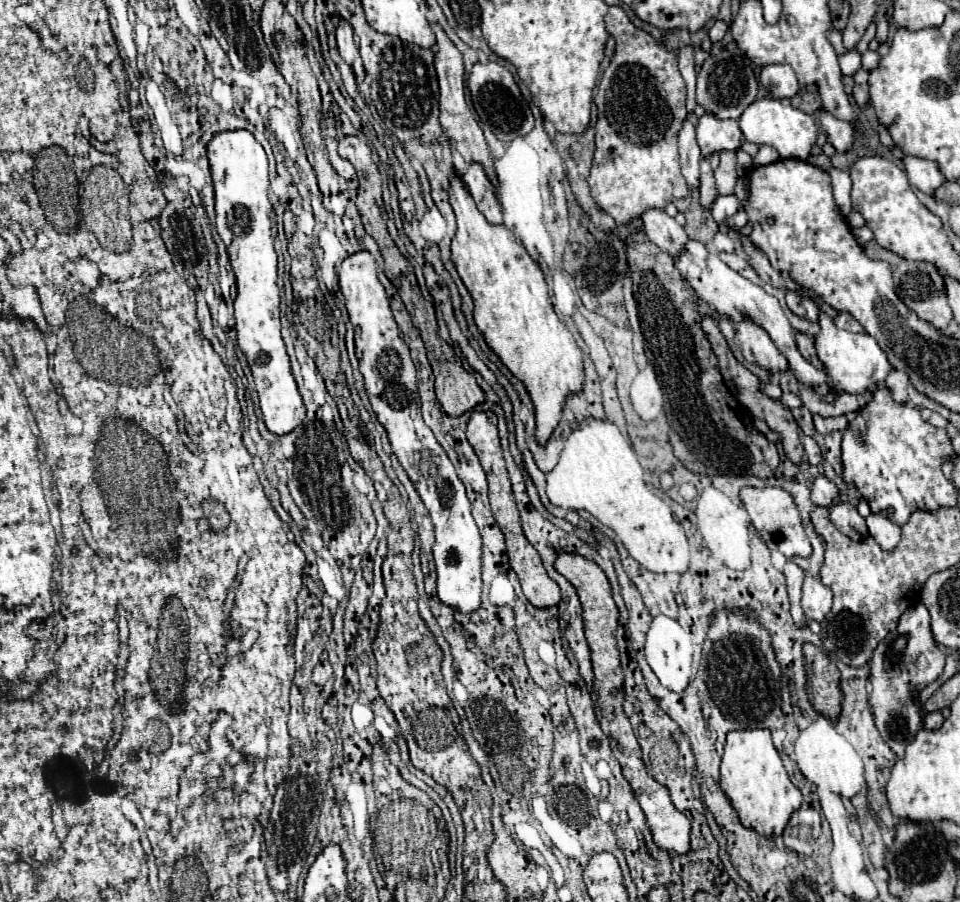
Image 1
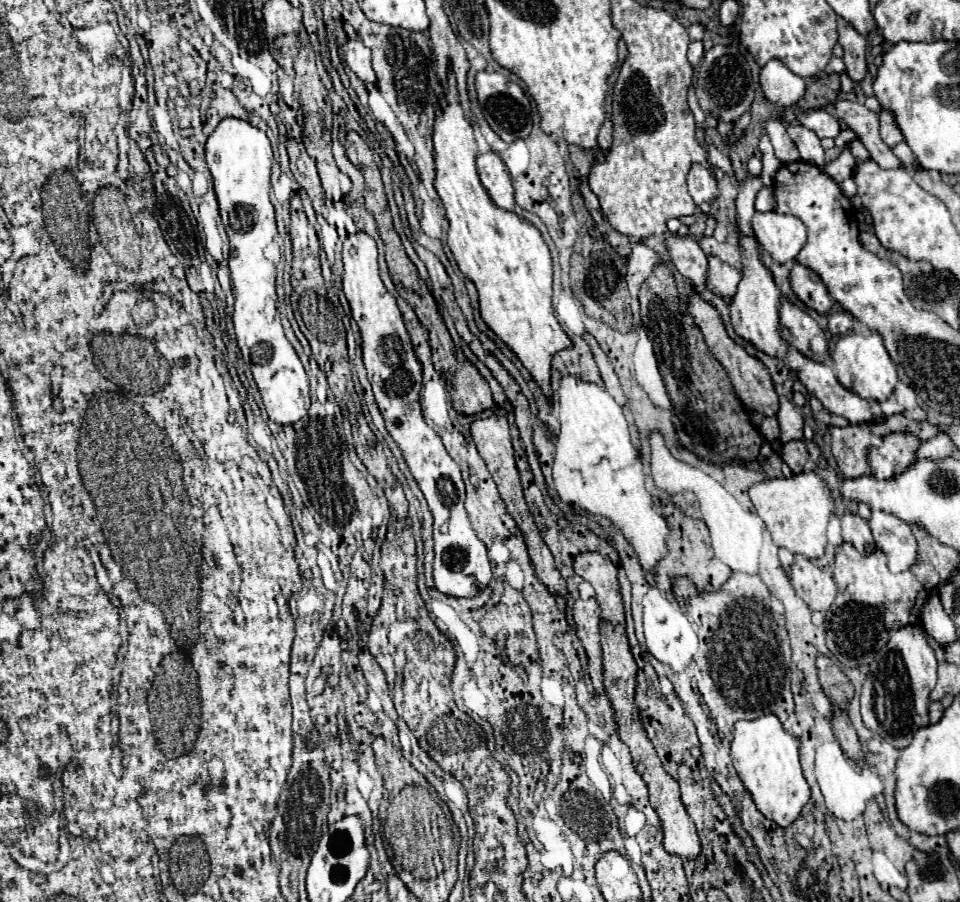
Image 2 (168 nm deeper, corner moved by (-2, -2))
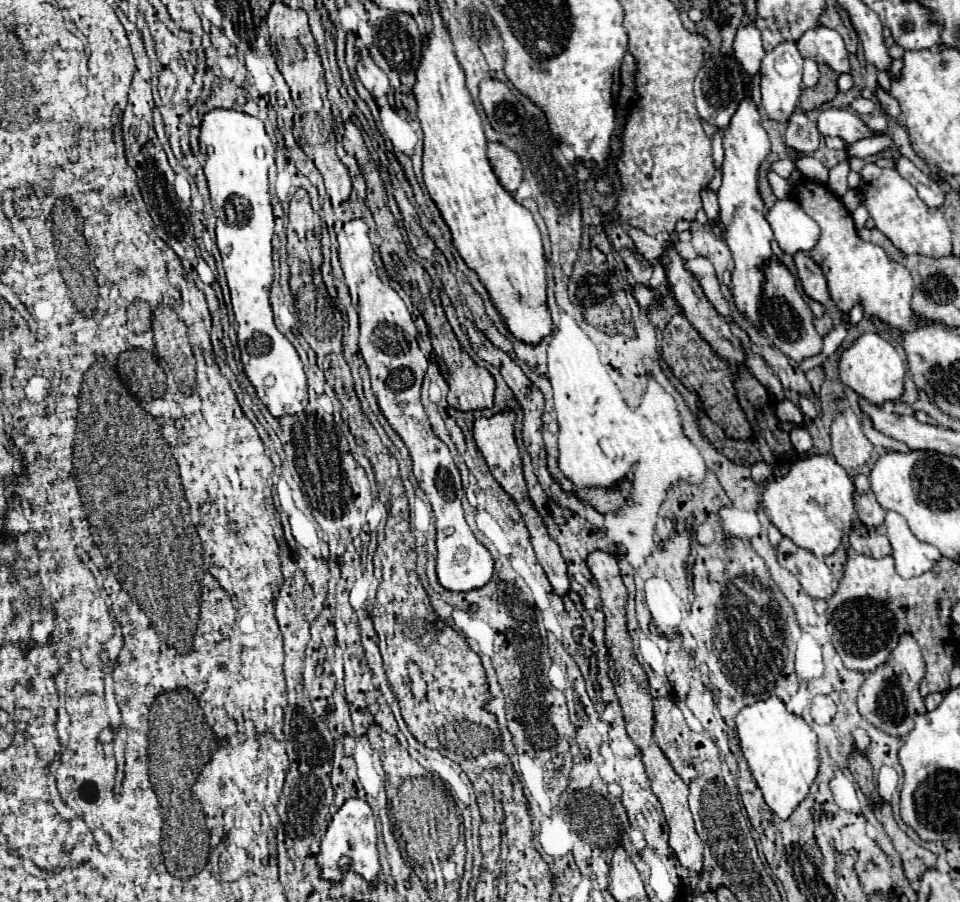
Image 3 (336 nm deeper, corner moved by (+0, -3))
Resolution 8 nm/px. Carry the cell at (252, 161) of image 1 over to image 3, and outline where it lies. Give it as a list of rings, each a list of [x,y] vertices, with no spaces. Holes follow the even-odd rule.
[[[212,110],[202,118],[200,128],[200,150],[206,154],[206,166],[204,174],[208,178],[208,188],[212,196],[212,206],[216,214],[216,244],[222,254],[224,272],[228,278],[228,288],[232,296],[232,308],[234,318],[238,322],[238,346],[242,352],[242,364],[248,380],[256,388],[258,398],[264,402],[268,412],[274,418],[282,416],[294,416],[300,414],[308,404],[308,392],[306,392],[306,374],[300,362],[300,356],[296,348],[290,344],[288,338],[276,328],[272,308],[270,308],[270,286],[272,286],[272,246],[270,240],[274,236],[274,214],[270,206],[270,194],[268,194],[268,168],[274,164],[274,146],[264,132],[264,124],[248,116],[244,112],[236,110]]]

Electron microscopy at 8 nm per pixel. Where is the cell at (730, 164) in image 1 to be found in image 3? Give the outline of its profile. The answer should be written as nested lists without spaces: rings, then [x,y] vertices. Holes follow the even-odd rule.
[[[696,256],[692,260],[686,260],[686,270],[690,270],[694,274],[694,278],[698,278],[706,298],[714,304],[714,308],[728,320],[732,322],[732,316],[730,316],[730,306],[728,302],[724,300],[724,296],[720,294],[720,286],[718,286],[718,278],[716,278],[716,272],[714,272],[714,266],[708,258],[702,258],[702,256]]]

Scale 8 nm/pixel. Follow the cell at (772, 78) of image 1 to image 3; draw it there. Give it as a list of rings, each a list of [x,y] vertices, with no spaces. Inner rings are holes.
[[[782,42],[764,56],[760,68],[760,90],[764,112],[776,122],[786,122],[802,94],[802,56],[794,42]]]

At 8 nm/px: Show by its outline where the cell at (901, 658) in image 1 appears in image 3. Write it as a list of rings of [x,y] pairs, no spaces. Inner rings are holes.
[[[902,634],[898,646],[890,652],[890,658],[866,676],[858,692],[858,710],[862,718],[890,736],[906,736],[914,728],[914,716],[926,714],[926,706],[920,696],[920,682],[924,678],[924,672],[926,664],[918,642],[910,634]]]

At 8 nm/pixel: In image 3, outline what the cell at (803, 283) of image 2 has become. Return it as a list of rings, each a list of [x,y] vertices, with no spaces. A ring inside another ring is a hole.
[[[798,252],[794,254],[794,264],[796,264],[796,270],[798,270],[798,278],[802,282],[802,288],[804,292],[820,302],[820,304],[826,304],[830,300],[830,294],[828,294],[828,286],[826,286],[826,278],[820,270],[820,266],[810,258],[806,256],[804,252]]]

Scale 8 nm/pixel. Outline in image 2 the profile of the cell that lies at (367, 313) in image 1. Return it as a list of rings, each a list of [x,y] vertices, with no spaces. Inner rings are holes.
[[[364,231],[348,235],[342,247],[342,285],[350,303],[352,317],[362,333],[362,359],[372,383],[378,409],[386,429],[404,453],[404,459],[418,481],[428,507],[434,515],[434,583],[450,597],[476,597],[492,579],[486,545],[476,537],[464,509],[464,481],[460,469],[442,445],[442,439],[430,429],[420,409],[422,365],[416,359],[410,333],[404,325],[396,299],[386,291],[378,273],[376,241]]]

